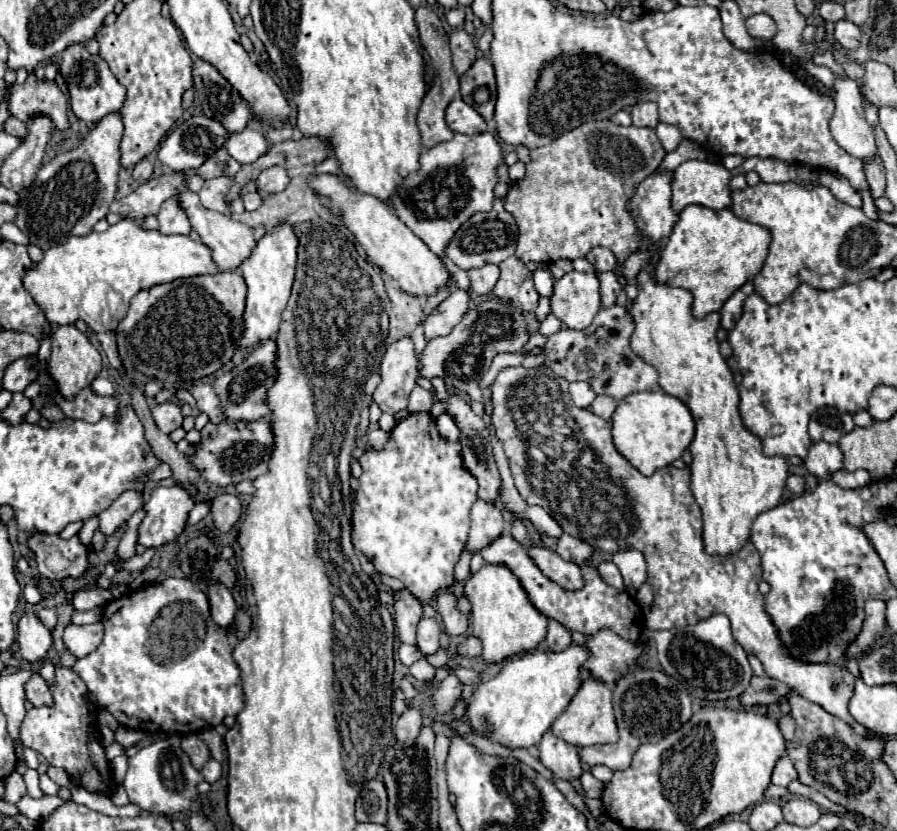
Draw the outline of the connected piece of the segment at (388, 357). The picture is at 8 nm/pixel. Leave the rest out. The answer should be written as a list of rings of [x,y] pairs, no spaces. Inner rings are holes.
[[[402,338],[400,342],[388,346],[380,364],[382,382],[372,396],[382,412],[396,414],[406,408],[408,396],[416,386],[416,364],[418,360],[412,348],[412,338]]]

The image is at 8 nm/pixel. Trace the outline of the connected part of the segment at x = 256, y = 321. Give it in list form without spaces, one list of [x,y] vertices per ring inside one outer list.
[[[284,222],[276,226],[272,232],[266,232],[264,238],[258,240],[258,246],[254,248],[252,256],[242,264],[248,296],[246,296],[246,312],[244,312],[244,334],[240,338],[240,346],[252,346],[262,340],[274,338],[278,334],[280,314],[286,308],[294,282],[296,250],[298,250],[298,238],[294,234],[294,228],[290,222]]]

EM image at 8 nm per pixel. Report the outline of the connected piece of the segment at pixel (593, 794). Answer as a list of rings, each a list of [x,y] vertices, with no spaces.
[[[584,770],[582,776],[580,776],[580,780],[582,780],[582,788],[586,790],[586,796],[588,798],[600,798],[604,784],[600,780],[596,780],[590,770]]]

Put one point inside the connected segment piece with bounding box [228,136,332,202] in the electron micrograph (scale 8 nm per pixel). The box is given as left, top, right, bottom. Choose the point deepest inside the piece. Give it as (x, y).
(310, 150)

